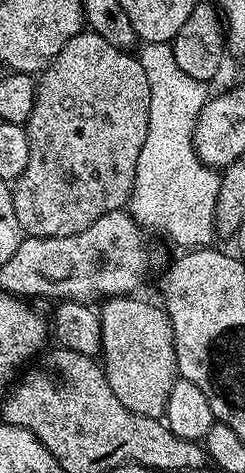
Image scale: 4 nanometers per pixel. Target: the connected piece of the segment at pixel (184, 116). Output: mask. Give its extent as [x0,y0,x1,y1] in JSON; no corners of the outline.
[126,43,221,249]

